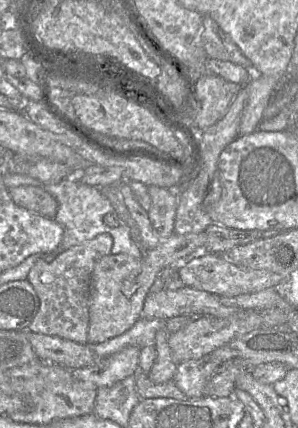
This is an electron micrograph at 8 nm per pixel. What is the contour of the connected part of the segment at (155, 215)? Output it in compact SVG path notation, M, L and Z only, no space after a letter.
M148 186L151 207L148 216L151 225L161 240L174 234L175 215L178 205L177 189Z

